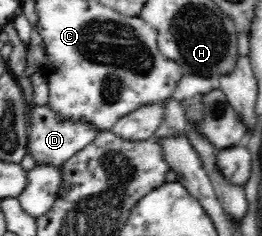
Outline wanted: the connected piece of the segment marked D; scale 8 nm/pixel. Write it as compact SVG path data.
M37 105L33 114L33 127L30 134L29 147L33 152L38 164L61 166L67 159L70 159L78 150L84 149L86 145L90 145L92 141L96 141L96 137L103 130L95 127L88 121L77 121L76 119L65 119L61 117L52 106Z

